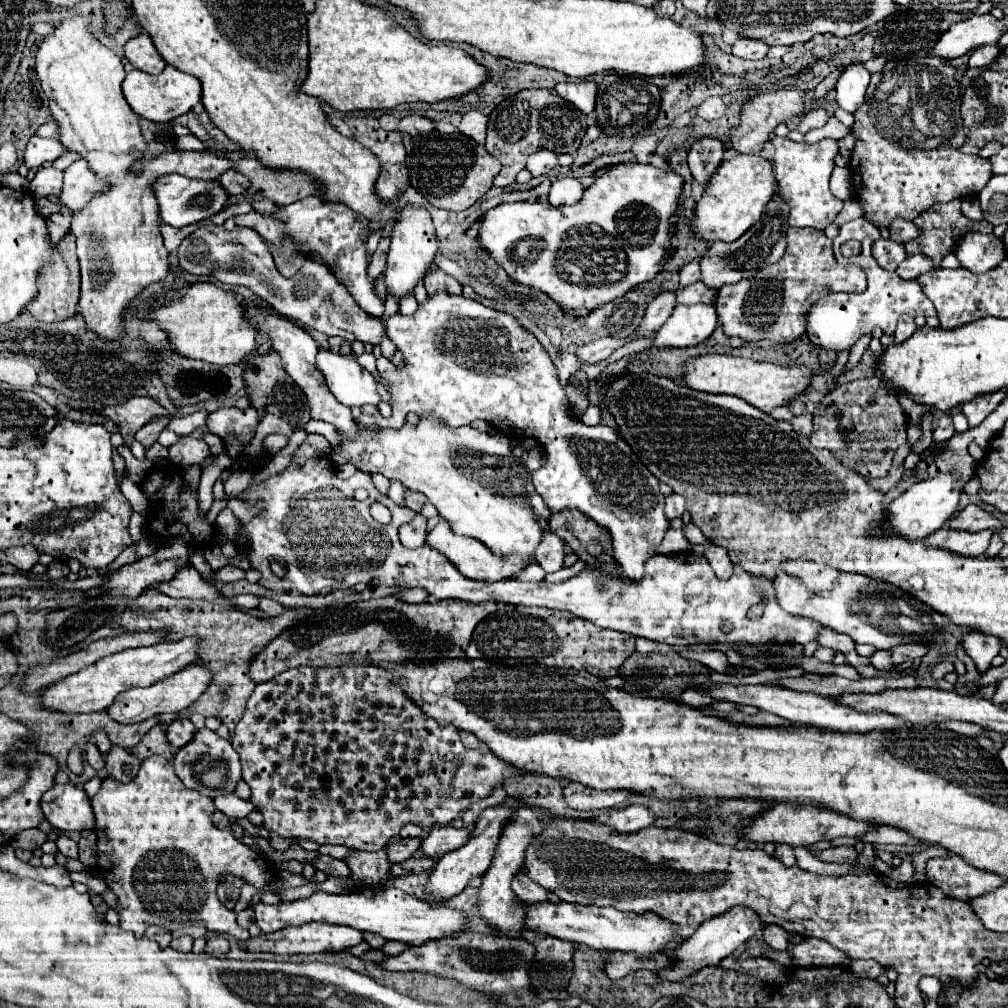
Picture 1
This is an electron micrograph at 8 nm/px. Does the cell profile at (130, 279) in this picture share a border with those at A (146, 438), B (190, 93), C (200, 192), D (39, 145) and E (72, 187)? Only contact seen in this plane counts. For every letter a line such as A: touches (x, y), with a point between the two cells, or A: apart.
A: apart
B: touches (127, 101)
C: touches (179, 174)
D: touches (60, 143)
E: touches (96, 177)

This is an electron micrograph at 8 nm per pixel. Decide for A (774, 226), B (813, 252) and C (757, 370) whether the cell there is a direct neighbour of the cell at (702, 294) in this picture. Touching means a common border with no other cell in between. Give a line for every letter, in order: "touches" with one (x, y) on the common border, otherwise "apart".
A: touches (707, 285)
B: touches (716, 297)
C: apart

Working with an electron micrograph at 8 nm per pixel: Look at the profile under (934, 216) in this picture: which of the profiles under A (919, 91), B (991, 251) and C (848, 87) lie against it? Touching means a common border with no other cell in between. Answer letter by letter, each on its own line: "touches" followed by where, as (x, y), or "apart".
A: touches (935, 204)
B: touches (968, 232)
C: apart

